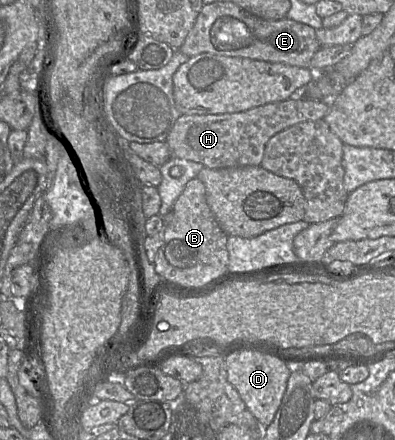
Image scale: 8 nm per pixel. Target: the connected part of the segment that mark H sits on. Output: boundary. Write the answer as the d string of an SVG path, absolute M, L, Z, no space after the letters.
M290 98L238 113L181 115L166 142L171 157L198 162L208 168L259 166L263 160L265 146L271 137L298 123L323 120L329 109L328 101Z

